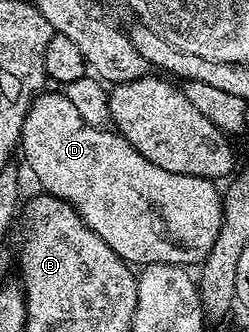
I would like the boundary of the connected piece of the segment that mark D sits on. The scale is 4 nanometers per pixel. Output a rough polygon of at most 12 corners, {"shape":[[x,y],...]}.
{"shape":[[33,100],[19,151],[124,263],[205,262],[214,180]]}

